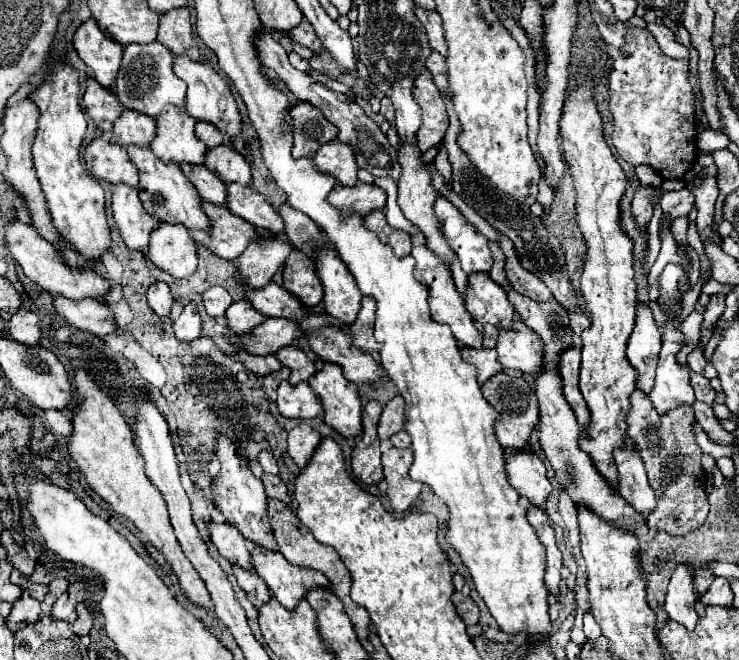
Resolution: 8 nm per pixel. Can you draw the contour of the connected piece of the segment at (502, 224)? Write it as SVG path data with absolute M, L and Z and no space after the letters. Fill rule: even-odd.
M441 93L441 97L445 103L446 111L449 113L449 119L451 119L451 125L449 125L447 133L445 133L443 145L445 145L447 153L449 153L449 161L451 161L451 167L453 167L453 191L455 191L469 207L473 207L491 227L495 227L497 231L501 231L503 235L507 235L507 237L513 241L515 251L521 255L521 265L523 265L527 271L535 273L541 281L545 281L545 285L549 287L549 291L553 293L553 297L557 299L557 303L569 313L569 325L571 325L571 329L573 329L577 335L581 335L581 331L589 327L589 317L587 317L587 315L581 311L581 307L579 307L579 297L577 297L577 291L573 289L573 285L571 285L571 281L569 281L567 265L565 265L565 253L563 253L563 249L561 249L559 239L557 239L553 233L549 233L549 229L545 227L545 223L543 223L539 217L531 215L529 205L523 205L523 203L515 201L513 197L501 193L497 187L493 187L493 185L489 183L489 179L487 179L481 171L477 171L477 169L471 165L469 157L467 157L467 155L461 151L461 147L457 145L457 135L461 133L461 125L459 125L457 113L455 113L455 109L453 109L452 100L448 95L445 95L445 93Z

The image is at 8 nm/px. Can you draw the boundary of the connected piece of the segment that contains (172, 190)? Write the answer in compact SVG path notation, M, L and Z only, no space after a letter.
M127 149L127 153L139 169L139 199L149 215L159 219L161 223L179 223L187 229L201 229L207 233L211 231L211 221L201 207L201 197L193 183L183 175L179 165L165 165L163 161L157 161L153 151L149 149Z

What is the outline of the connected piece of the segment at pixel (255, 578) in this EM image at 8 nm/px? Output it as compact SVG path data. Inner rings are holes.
M237 565L233 567L233 573L237 577L239 587L247 593L247 597L255 597L257 603L261 603L261 605L271 601L271 593L269 593L265 581L261 581L261 577L257 573L249 573L249 571L245 571L245 569L237 567Z

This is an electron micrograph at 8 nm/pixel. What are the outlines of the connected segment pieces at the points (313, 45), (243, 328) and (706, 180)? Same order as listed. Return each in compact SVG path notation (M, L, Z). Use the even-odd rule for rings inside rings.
M303 19L295 29L291 29L287 35L291 37L291 41L295 41L295 43L307 47L307 49L311 49L315 55L321 55L323 49L325 49L323 43L321 43L321 39L315 35L313 27L311 27L309 21L305 21L305 19Z
M241 299L241 301L233 303L227 309L225 317L227 317L227 327L233 333L247 333L249 329L261 325L267 319L263 313L259 313L257 309L253 309L253 305L247 299Z
M697 177L693 181L687 181L687 189L695 195L697 199L697 229L699 233L703 233L705 237L709 237L709 241L713 241L715 245L721 245L721 239L713 233L711 225L713 225L713 211L715 211L715 201L719 195L719 187L717 187L717 179L715 177Z

